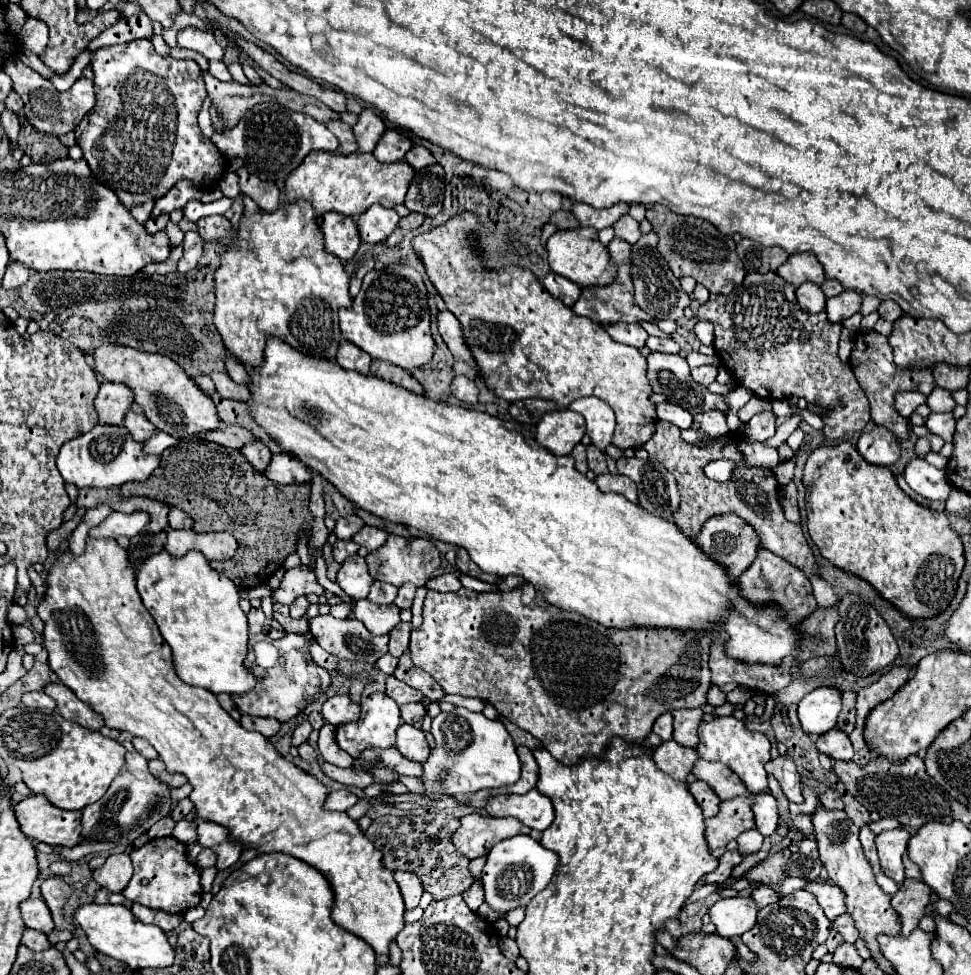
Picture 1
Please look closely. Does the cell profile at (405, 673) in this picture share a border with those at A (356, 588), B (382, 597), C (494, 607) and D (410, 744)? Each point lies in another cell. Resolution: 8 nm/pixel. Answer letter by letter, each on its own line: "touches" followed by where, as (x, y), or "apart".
A: apart
B: apart
C: touches (426, 672)
D: apart

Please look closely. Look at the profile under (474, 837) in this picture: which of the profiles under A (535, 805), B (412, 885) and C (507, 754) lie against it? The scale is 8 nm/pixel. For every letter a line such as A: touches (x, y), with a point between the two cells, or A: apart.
A: touches (511, 817)
B: apart
C: apart

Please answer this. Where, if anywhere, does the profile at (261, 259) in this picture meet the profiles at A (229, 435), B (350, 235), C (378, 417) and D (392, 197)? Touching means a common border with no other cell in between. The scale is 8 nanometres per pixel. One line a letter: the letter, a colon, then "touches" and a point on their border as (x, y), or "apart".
A: apart
B: touches (324, 245)
C: touches (291, 347)
D: touches (307, 201)

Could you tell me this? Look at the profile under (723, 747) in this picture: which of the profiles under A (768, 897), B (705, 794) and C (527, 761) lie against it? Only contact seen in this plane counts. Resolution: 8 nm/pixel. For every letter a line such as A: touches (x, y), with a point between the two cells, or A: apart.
A: apart
B: apart
C: apart

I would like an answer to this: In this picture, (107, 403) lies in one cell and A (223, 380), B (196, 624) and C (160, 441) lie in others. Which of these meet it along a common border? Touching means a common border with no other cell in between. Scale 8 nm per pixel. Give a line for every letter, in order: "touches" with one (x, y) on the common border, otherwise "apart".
A: apart
B: apart
C: apart

